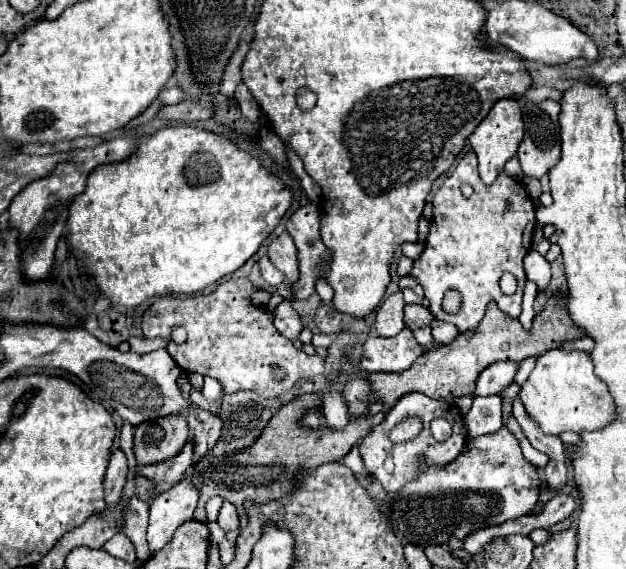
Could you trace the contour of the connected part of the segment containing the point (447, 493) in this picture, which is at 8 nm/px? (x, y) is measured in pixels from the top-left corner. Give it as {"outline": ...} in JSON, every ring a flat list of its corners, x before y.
{"outline":[[499,431,471,437,465,451,447,465,429,465,425,459,419,459,417,479,389,497,387,515,401,543,417,547,445,545,451,537,463,541,475,529,533,513,539,501,539,487,539,471,523,457,515,435]]}

